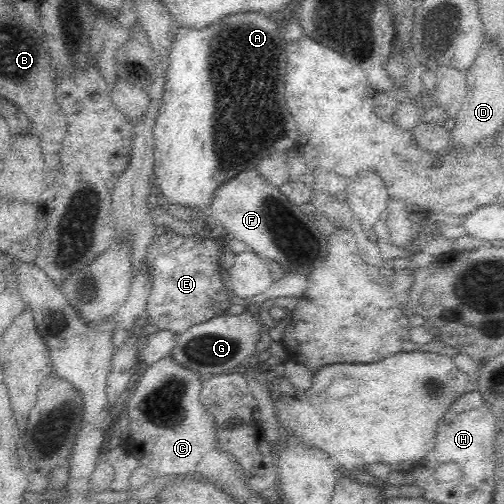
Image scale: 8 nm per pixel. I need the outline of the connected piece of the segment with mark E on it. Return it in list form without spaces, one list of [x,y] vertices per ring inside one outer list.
[[[168,231],[156,236],[148,246],[143,263],[149,266],[152,287],[145,312],[149,322],[159,330],[186,332],[194,324],[224,314],[232,303],[220,262],[223,244],[218,244],[218,240],[194,240]]]

